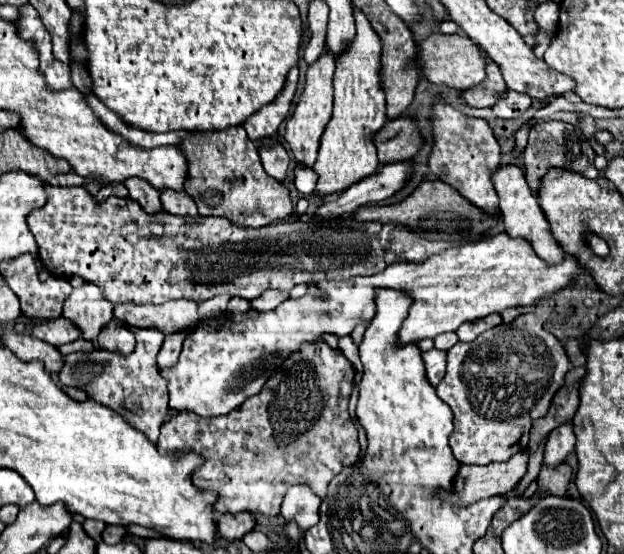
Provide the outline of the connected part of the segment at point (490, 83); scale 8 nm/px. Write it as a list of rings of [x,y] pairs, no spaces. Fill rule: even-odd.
[[[489,62],[485,66],[485,72],[487,72],[487,76],[481,84],[477,84],[461,94],[463,104],[473,106],[473,108],[491,108],[491,104],[495,104],[495,96],[499,96],[499,92],[507,90],[507,86],[503,82],[503,74],[495,62]]]

